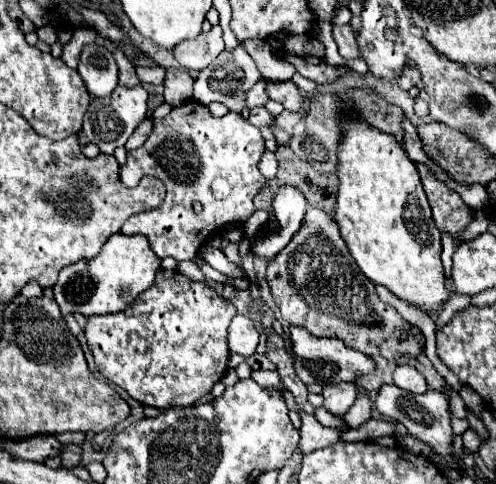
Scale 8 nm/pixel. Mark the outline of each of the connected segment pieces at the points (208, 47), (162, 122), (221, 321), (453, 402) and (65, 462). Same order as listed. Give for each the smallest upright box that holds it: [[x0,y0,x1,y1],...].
[[174,25,224,71],[120,99,266,261],[84,269,236,407],[446,387,466,419],[60,445,82,467]]

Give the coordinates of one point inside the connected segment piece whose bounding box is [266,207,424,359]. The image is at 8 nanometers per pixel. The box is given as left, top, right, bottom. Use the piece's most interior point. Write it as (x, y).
(316, 284)

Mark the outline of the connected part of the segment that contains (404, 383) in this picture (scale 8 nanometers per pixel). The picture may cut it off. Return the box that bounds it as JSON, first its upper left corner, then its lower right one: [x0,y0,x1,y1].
[394,365,428,393]

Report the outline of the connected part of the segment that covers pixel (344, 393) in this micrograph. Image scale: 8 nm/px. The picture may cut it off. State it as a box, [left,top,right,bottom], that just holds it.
[322,385,358,417]

